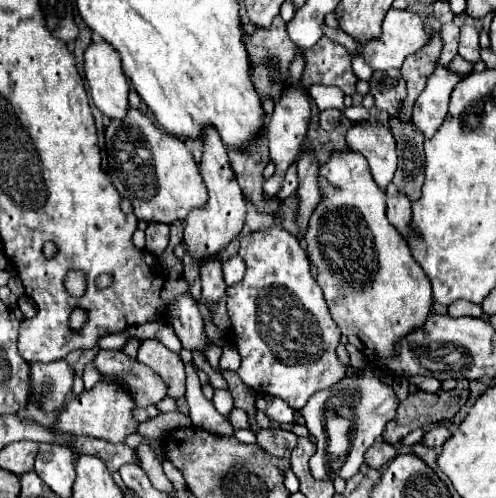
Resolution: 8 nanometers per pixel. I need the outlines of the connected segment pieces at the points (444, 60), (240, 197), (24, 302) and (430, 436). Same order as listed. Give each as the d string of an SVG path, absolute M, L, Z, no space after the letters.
M454 22L442 24L440 28L442 40L444 40L444 52L438 64L448 64L456 54L458 54L458 38L460 38L460 28Z
M206 128L202 136L204 144L204 154L202 154L202 164L200 172L204 178L204 184L208 188L208 208L204 212L196 210L188 214L188 220L184 220L186 230L184 230L184 244L188 246L188 254L196 264L202 264L208 258L218 258L220 252L240 234L244 226L244 216L246 216L246 200L244 194L236 182L236 176L230 168L228 162L228 152L224 142L220 140L218 132L214 128Z
M22 296L22 298L18 298L18 308L22 310L22 314L24 314L24 318L32 318L34 314L36 314L36 302L32 302L28 296Z
M434 426L432 430L428 430L428 432L424 434L422 444L436 448L436 446L442 446L448 438L450 438L450 430L448 430L448 428L444 428L444 426Z

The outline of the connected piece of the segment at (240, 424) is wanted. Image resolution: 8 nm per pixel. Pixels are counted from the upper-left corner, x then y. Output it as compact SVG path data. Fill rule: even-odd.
M236 408L236 410L230 414L230 422L232 422L234 428L250 428L248 414L246 414L242 408Z

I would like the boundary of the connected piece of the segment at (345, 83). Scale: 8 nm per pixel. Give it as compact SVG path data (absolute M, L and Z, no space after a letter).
M322 38L314 48L304 52L308 58L306 70L304 70L304 88L308 90L312 84L324 84L324 86L336 86L344 94L356 92L356 74L352 70L352 56L348 50L332 42L330 38Z

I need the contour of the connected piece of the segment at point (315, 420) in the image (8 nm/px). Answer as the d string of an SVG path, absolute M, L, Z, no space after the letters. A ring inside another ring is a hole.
M366 370L362 376L350 376L350 378L342 378L340 382L336 382L332 388L320 390L316 392L308 404L302 410L302 416L306 420L306 426L310 430L310 434L316 436L316 444L318 450L316 454L310 458L310 472L316 480L334 480L334 478L342 478L348 480L352 478L358 468L364 462L364 452L382 436L384 426L396 416L396 408L398 408L398 398L394 394L394 390L386 384L380 382L380 376L374 374L372 370ZM328 416L344 416L352 422L350 428L350 452L346 454L344 462L340 464L340 468L330 470L328 466L328 454L326 454L326 446L328 446L328 436L326 436L326 418Z

